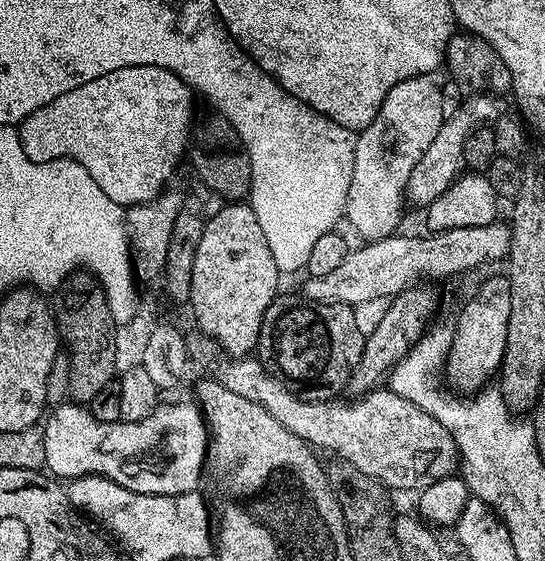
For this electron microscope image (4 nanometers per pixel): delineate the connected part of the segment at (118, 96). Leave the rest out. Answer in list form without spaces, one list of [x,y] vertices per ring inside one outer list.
[[[118,68],[118,72],[106,72],[106,76],[98,76],[98,80],[70,88],[66,96],[58,96],[58,100],[46,104],[46,108],[38,108],[38,112],[26,116],[26,120],[18,126],[20,143],[26,156],[35,162],[69,158],[82,164],[82,168],[94,176],[98,188],[102,188],[102,192],[106,192],[114,204],[125,208],[137,206],[164,193],[180,157],[183,154],[185,157],[194,129],[192,98],[192,87],[166,68]]]

